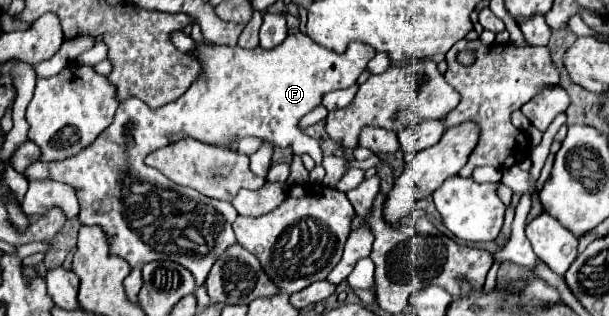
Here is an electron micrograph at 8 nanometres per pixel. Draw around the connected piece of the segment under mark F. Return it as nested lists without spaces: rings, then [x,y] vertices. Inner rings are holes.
[[[307,34],[287,36],[285,42],[273,50],[245,50],[239,46],[205,44],[197,44],[197,48],[199,54],[195,56],[203,64],[203,74],[185,92],[185,96],[157,110],[151,110],[139,98],[129,98],[127,102],[119,104],[113,124],[91,146],[81,150],[77,156],[61,162],[35,162],[23,172],[23,176],[27,178],[27,182],[55,180],[73,186],[79,200],[79,222],[83,226],[101,226],[101,230],[107,236],[107,242],[111,244],[109,254],[123,258],[131,268],[143,266],[153,260],[171,260],[187,268],[193,274],[195,284],[203,286],[211,266],[215,264],[215,258],[219,258],[223,250],[235,244],[235,234],[231,226],[237,218],[237,212],[229,202],[213,200],[199,194],[193,188],[177,186],[159,170],[145,166],[145,156],[151,150],[165,146],[167,134],[185,132],[195,140],[211,144],[221,144],[225,140],[237,142],[243,136],[259,136],[271,140],[275,146],[289,146],[295,154],[309,154],[315,160],[315,164],[321,164],[323,154],[319,142],[305,136],[305,132],[299,130],[297,124],[305,114],[309,114],[313,108],[321,104],[327,92],[353,86],[359,74],[365,70],[367,62],[375,56],[375,50],[361,42],[349,42],[345,54],[335,54],[315,44]]]

